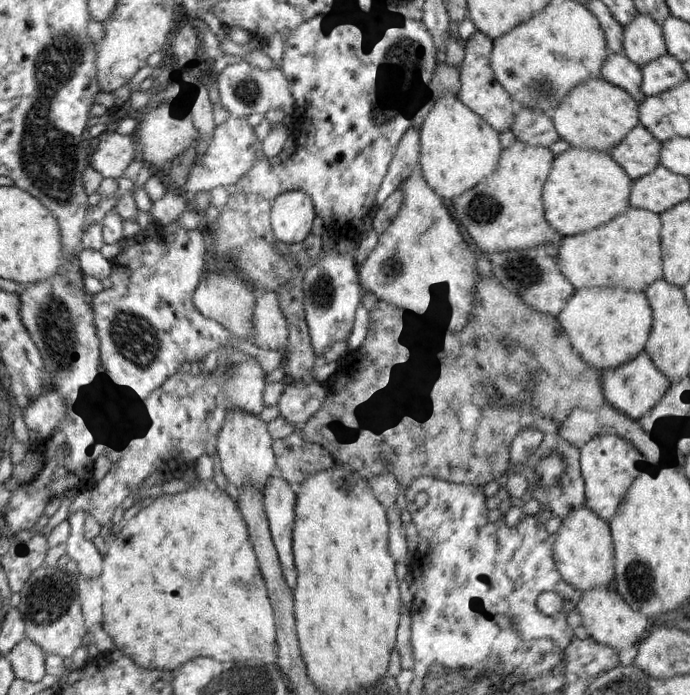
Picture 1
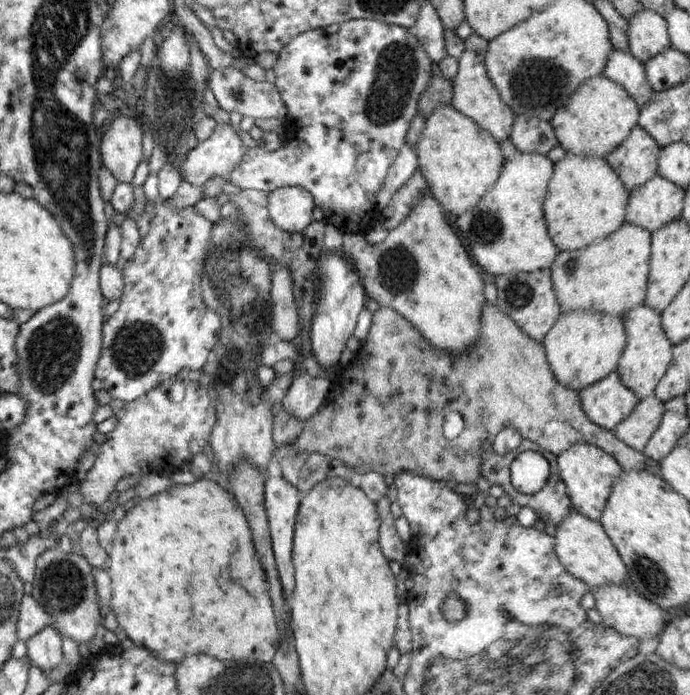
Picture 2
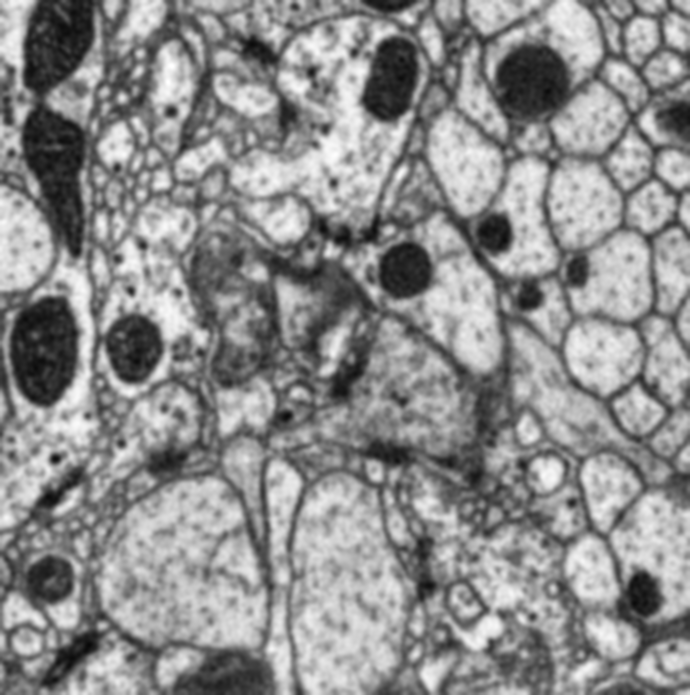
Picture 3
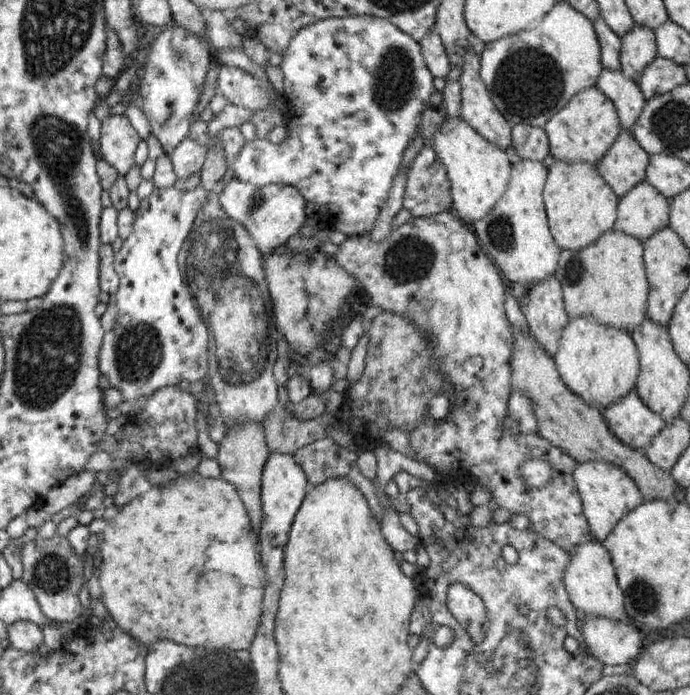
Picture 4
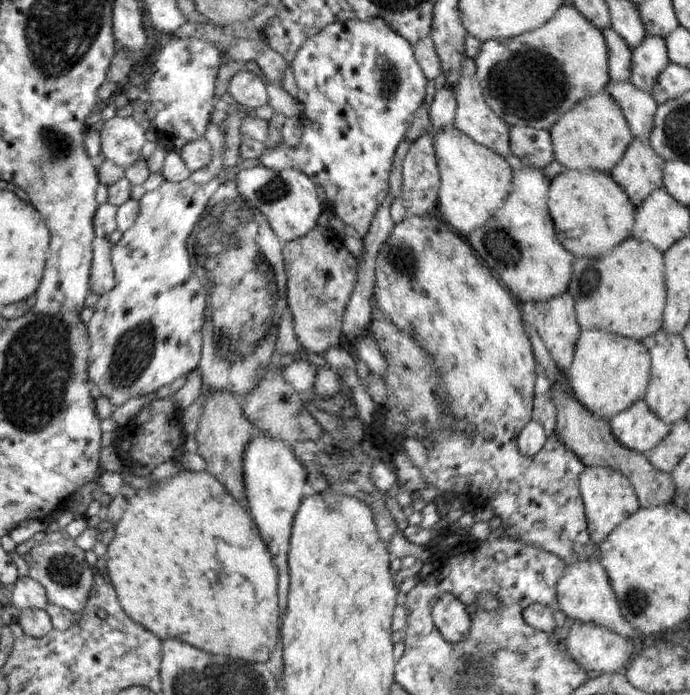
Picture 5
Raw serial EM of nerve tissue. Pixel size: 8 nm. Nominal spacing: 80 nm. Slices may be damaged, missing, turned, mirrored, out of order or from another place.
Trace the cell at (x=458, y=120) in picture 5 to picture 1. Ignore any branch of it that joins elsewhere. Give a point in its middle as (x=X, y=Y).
(x=479, y=90)

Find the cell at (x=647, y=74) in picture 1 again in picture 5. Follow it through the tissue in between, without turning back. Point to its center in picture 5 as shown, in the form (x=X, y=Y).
(x=674, y=81)

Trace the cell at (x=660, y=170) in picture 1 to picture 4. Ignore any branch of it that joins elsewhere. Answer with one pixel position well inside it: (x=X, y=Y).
(x=643, y=212)

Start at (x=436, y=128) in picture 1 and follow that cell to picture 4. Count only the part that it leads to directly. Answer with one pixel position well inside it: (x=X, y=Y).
(x=479, y=172)

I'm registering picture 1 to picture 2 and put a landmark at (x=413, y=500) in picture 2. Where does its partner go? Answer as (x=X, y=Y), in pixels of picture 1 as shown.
(x=424, y=501)

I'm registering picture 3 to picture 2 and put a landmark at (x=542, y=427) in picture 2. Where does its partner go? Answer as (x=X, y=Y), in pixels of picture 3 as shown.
(x=564, y=428)

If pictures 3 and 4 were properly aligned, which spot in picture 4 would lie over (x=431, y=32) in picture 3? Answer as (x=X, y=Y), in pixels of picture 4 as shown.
(x=431, y=35)

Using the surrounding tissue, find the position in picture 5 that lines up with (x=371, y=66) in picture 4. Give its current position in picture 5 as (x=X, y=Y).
(x=369, y=64)

